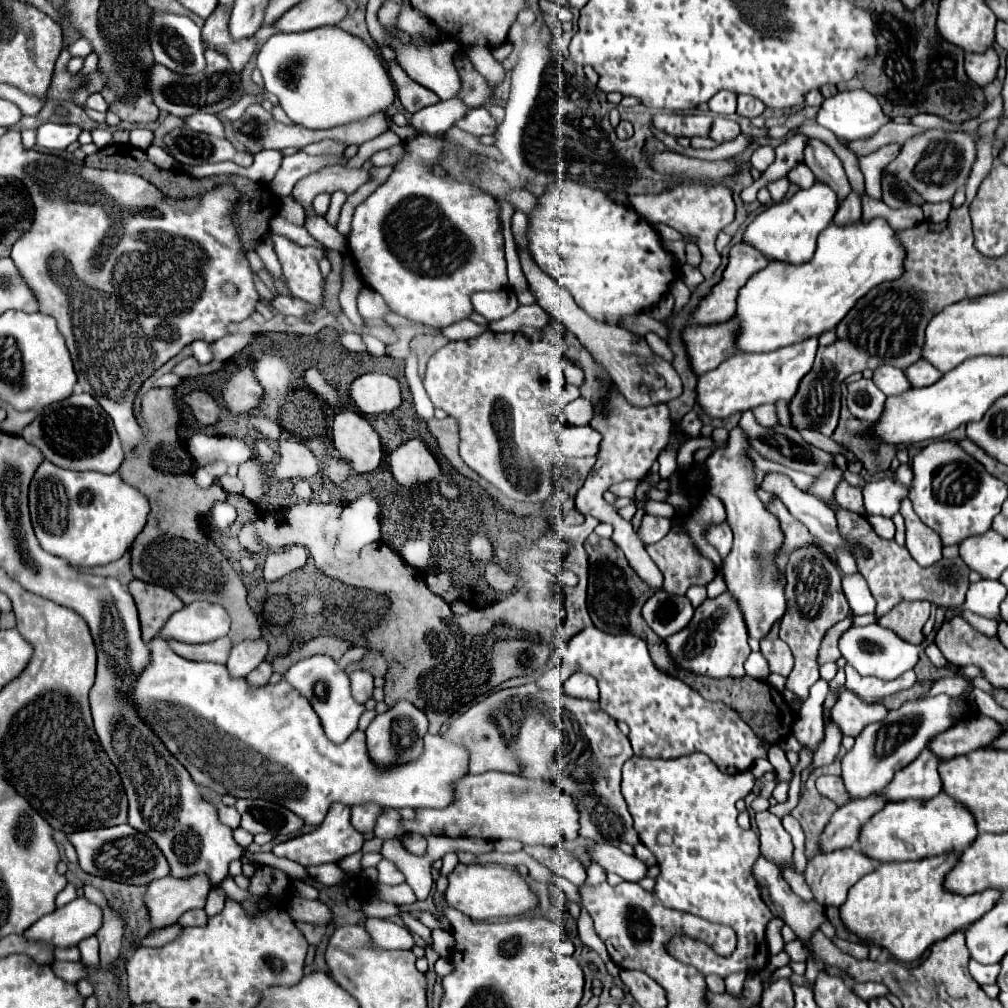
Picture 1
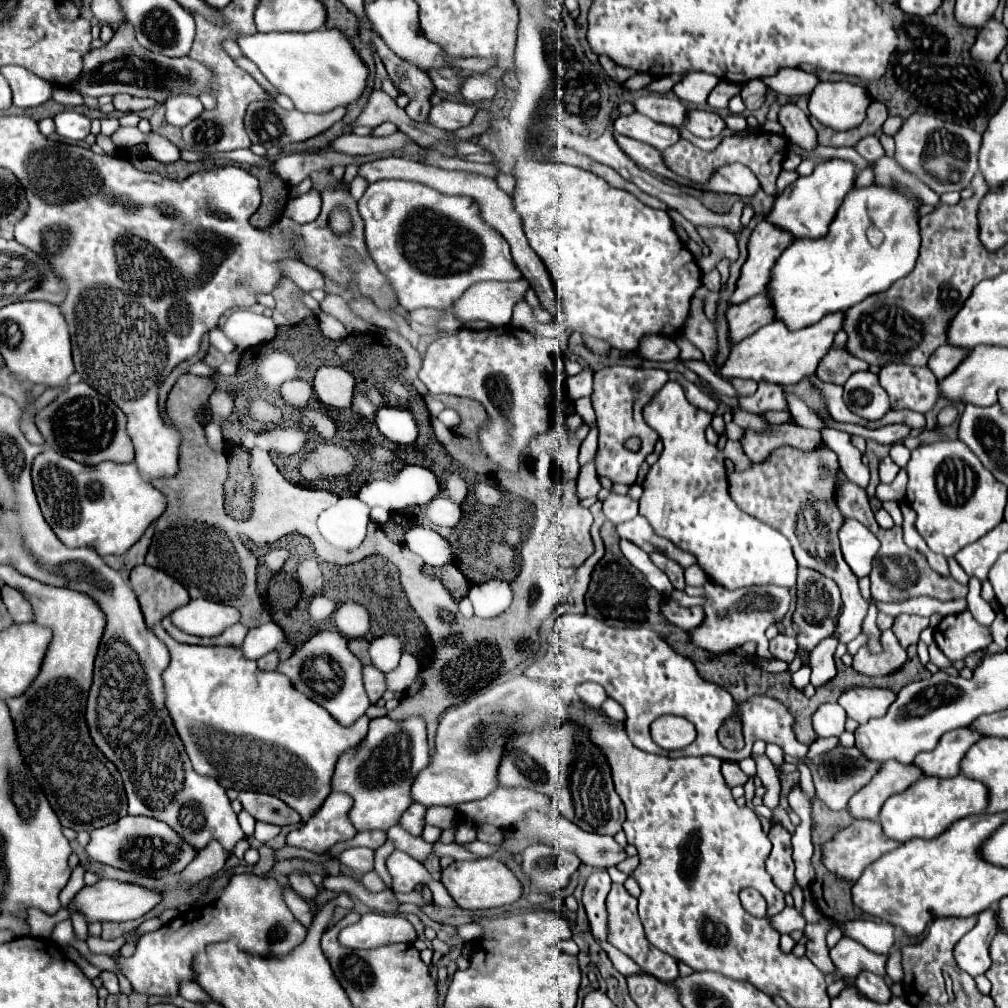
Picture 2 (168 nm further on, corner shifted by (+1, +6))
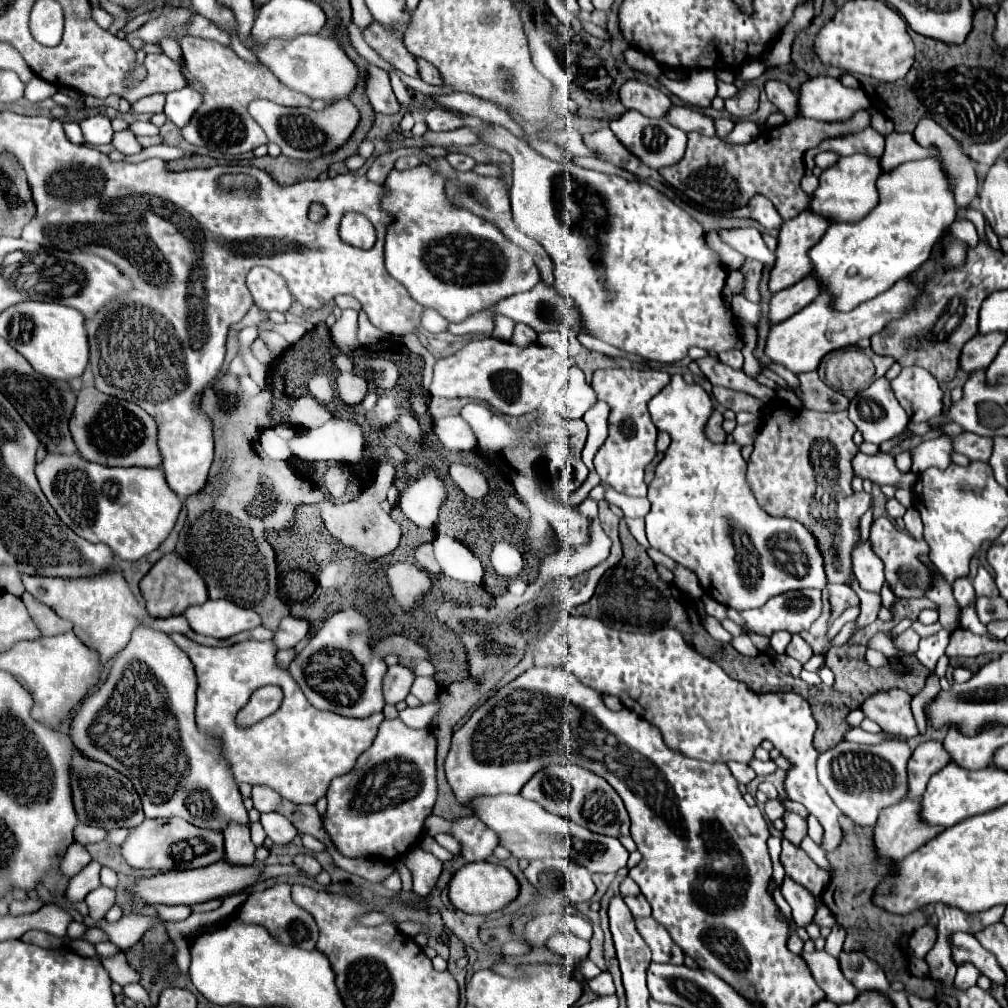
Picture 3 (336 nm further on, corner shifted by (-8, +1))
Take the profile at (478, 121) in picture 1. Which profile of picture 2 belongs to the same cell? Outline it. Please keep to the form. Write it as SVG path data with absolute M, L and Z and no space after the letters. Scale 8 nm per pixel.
M444 100L442 104L432 106L428 122L434 124L434 126L438 126L438 128L454 132L458 128L468 126L474 120L474 116L476 116L476 108L472 104Z

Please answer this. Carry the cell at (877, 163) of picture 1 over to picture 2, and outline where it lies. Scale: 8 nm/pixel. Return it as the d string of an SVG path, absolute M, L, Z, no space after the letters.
M866 136L866 138L862 138L862 140L858 142L858 146L856 146L856 152L858 152L864 160L878 160L878 158L884 156L884 148L882 148L882 144L878 142L876 136Z

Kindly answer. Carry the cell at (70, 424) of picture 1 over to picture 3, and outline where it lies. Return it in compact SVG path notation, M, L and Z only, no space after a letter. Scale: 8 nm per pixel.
M83 387L69 421L71 435L83 459L107 467L159 467L157 423L139 405L101 393L97 387Z

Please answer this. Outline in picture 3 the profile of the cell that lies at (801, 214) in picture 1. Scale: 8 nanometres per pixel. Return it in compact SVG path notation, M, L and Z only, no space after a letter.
M849 155L839 157L835 165L827 167L819 177L819 189L813 193L811 211L825 215L831 221L859 221L873 205L877 205L877 177L883 173L881 161L873 155Z

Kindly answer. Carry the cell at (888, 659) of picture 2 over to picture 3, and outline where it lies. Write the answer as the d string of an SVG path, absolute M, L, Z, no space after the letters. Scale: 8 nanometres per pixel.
M907 629L905 633L901 633L893 643L895 647L899 647L903 651L903 655L909 655L913 651L917 651L917 645L919 645L919 635L913 631L913 629Z

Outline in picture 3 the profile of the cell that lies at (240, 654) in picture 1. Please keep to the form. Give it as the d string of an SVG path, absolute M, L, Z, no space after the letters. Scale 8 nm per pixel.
M285 617L279 625L279 629L275 631L275 645L277 649L289 649L295 647L301 639L305 639L309 633L309 621L307 619L299 619L299 617Z

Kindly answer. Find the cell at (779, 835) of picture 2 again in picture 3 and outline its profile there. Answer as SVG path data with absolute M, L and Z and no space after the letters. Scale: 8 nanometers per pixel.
M785 877L783 885L781 885L781 895L789 903L789 907L793 911L793 921L797 923L797 927L807 927L815 915L813 893L809 893L803 885L795 883L791 877Z

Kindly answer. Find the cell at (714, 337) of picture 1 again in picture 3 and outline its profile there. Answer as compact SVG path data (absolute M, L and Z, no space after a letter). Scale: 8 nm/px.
M807 275L789 289L777 291L771 299L771 321L781 323L791 315L799 313L821 293L821 283L815 275Z

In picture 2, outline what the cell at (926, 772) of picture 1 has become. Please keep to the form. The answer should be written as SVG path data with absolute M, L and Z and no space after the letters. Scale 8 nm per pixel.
M968 728L952 730L940 738L940 744L936 744L934 750L920 752L916 756L916 768L920 768L924 776L952 778L958 774L958 764L966 750L980 738L982 736L978 732L972 732Z

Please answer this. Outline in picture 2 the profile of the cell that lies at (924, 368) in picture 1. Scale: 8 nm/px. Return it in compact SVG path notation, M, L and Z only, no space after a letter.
M944 344L936 352L932 352L932 356L928 358L928 368L940 380L940 378L948 376L948 372L952 372L952 368L956 368L966 354L968 354L968 350L962 350L962 348L954 348L954 346Z

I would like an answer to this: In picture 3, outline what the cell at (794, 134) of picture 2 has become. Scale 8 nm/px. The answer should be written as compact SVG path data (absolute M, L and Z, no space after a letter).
M775 79L765 81L765 93L767 93L767 99L771 99L773 105L785 113L787 121L791 121L799 115L797 95L783 81L775 81Z

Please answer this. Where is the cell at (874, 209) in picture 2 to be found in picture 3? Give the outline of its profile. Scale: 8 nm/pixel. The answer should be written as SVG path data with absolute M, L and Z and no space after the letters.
M925 157L917 161L907 161L897 165L893 171L883 173L877 181L879 189L879 205L855 223L833 223L823 239L809 251L813 261L813 273L821 281L821 289L825 293L833 293L833 307L839 311L851 311L859 303L869 301L889 287L893 287L899 279L917 271L931 255L933 245L943 237L951 223L957 217L957 205L951 191L949 175L941 165L941 157Z

